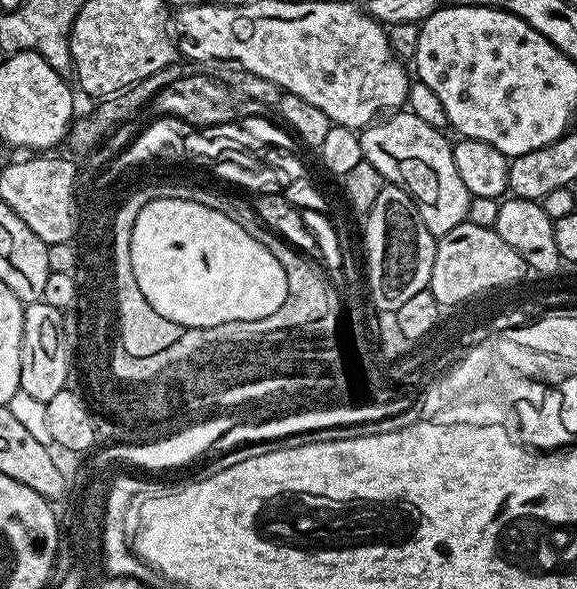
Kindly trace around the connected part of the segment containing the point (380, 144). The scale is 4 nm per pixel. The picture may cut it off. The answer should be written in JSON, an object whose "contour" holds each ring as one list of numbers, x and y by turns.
{"contour":[[408,110,394,111,386,120,370,123,360,133,362,157,379,170,386,182,400,184,416,200,419,214,435,238,466,223,471,199,455,171,453,144,445,135,442,129,427,126]]}

